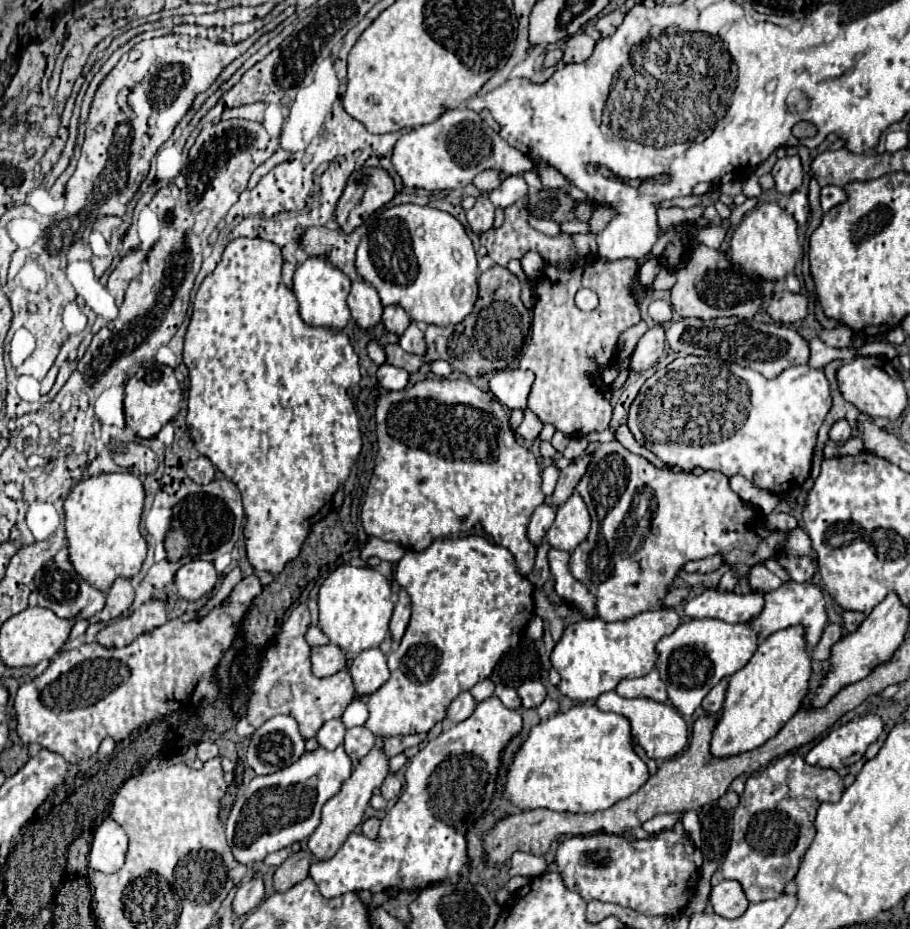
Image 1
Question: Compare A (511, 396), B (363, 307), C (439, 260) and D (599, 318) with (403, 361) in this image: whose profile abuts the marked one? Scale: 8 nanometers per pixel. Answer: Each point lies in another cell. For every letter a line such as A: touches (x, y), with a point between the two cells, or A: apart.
A: touches (504, 369)
B: apart
C: touches (465, 316)
D: touches (528, 336)

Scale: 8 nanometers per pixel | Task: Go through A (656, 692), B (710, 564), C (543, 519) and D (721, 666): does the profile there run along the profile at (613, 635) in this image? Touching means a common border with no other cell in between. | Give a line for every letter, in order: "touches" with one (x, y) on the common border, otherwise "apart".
A: touches (634, 677)
B: apart
C: apart
D: touches (660, 639)

